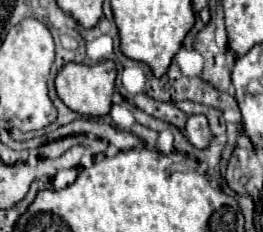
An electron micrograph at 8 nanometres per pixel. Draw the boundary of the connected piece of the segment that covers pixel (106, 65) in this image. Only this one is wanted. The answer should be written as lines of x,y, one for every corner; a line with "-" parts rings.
102,61
96,65
82,65
82,63
68,63
56,77
56,93
64,101
66,107
80,115
88,117
102,117
108,115
112,109
112,95
116,91
116,65
114,61

